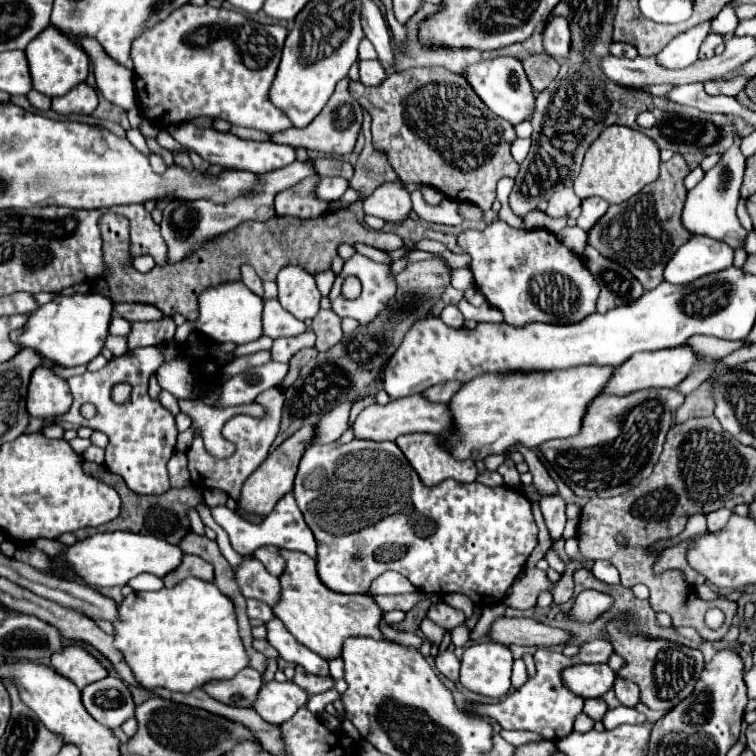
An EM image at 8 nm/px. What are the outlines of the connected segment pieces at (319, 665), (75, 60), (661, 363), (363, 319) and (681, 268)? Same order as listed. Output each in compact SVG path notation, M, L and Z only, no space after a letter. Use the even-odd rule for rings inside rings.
M273 617L271 621L265 623L267 627L267 641L279 651L281 659L291 661L295 665L303 665L307 673L313 675L329 675L329 663L323 657L317 657L311 649L301 645L281 623L281 619Z
M53 25L45 27L41 35L37 35L27 45L25 53L29 61L29 71L33 77L33 89L37 89L43 95L49 95L49 97L65 95L69 89L83 83L89 75L89 55L69 37L65 37L65 33L61 33L59 29L53 29Z
M681 345L673 349L659 349L659 351L649 351L649 353L637 353L629 361L625 361L621 367L617 367L615 375L605 387L605 393L627 395L629 391L649 389L649 387L677 387L693 371L695 363L697 363L697 353L689 345Z
M353 255L351 259L345 261L345 267L341 271L341 275L335 279L333 283L333 289L329 293L329 299L331 299L331 309L343 319L343 317L351 317L351 319L357 319L361 325L363 323L369 323L373 321L373 317L377 317L377 313L381 313L381 309L385 309L387 301L393 297L395 293L395 279L389 277L389 265L381 265L381 263L375 263L363 255ZM347 277L357 277L361 281L361 295L357 299L345 299L343 293L341 293L341 285Z
M695 235L671 257L663 271L663 281L685 285L703 275L717 273L733 265L733 249L713 237Z

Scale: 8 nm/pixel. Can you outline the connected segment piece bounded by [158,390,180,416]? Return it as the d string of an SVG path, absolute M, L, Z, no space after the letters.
M162 390L159 394L158 400L174 416L176 416L180 412L177 399L173 395L171 395L171 393L169 393L168 391Z

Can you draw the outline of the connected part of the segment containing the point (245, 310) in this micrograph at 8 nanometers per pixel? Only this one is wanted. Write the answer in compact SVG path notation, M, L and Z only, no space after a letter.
M241 281L229 283L229 285L219 285L219 287L213 287L213 289L207 289L205 293L201 293L199 319L193 325L187 321L177 327L174 339L180 344L185 343L188 334L193 328L196 328L205 337L209 337L211 341L217 341L217 343L225 343L225 341L231 341L235 345L251 343L263 335L261 311L263 311L263 299L257 297L255 293L251 293Z

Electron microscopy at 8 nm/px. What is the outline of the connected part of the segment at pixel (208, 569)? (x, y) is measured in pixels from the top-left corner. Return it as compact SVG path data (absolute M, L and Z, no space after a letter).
M185 555L185 561L177 567L177 571L169 573L163 581L165 587L175 587L179 581L187 579L187 577L199 577L203 581L213 581L213 565L209 565L207 561L203 561L197 555Z

